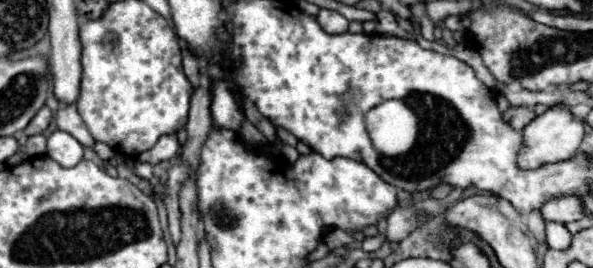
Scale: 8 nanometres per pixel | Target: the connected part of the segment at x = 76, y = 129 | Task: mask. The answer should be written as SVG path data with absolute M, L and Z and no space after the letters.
M60 106L56 112L56 126L68 134L72 134L80 144L92 148L94 138L90 136L88 128L84 126L80 114L76 112L76 106Z

